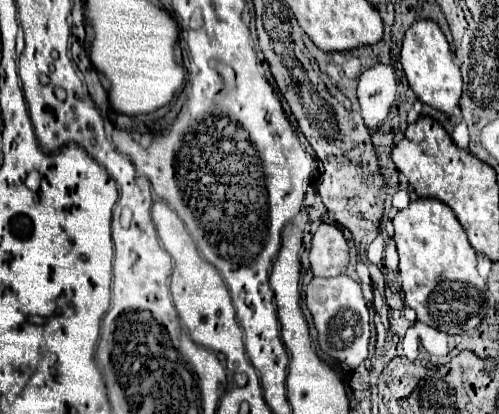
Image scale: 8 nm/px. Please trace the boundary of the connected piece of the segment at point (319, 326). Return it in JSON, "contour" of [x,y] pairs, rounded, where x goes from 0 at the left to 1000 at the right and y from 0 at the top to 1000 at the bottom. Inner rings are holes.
{"contour":[[[693,662],[669,671],[629,667],[613,696],[613,739],[629,768],[629,787],[637,797],[637,831],[645,850],[653,850],[661,865],[701,889],[717,889],[737,860],[737,821],[741,821],[737,744],[721,686]]]}

